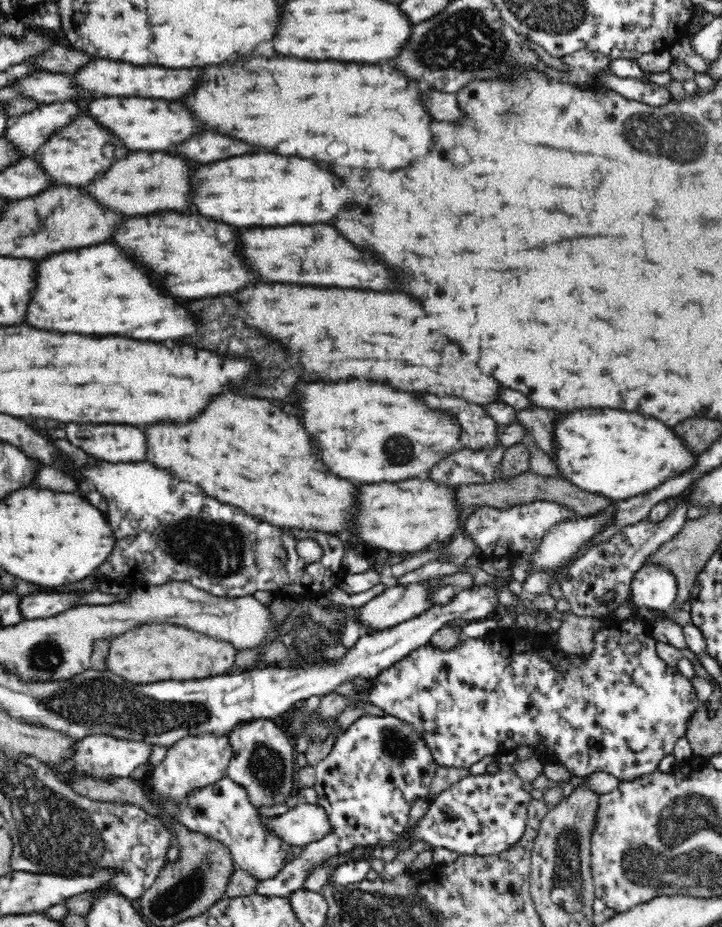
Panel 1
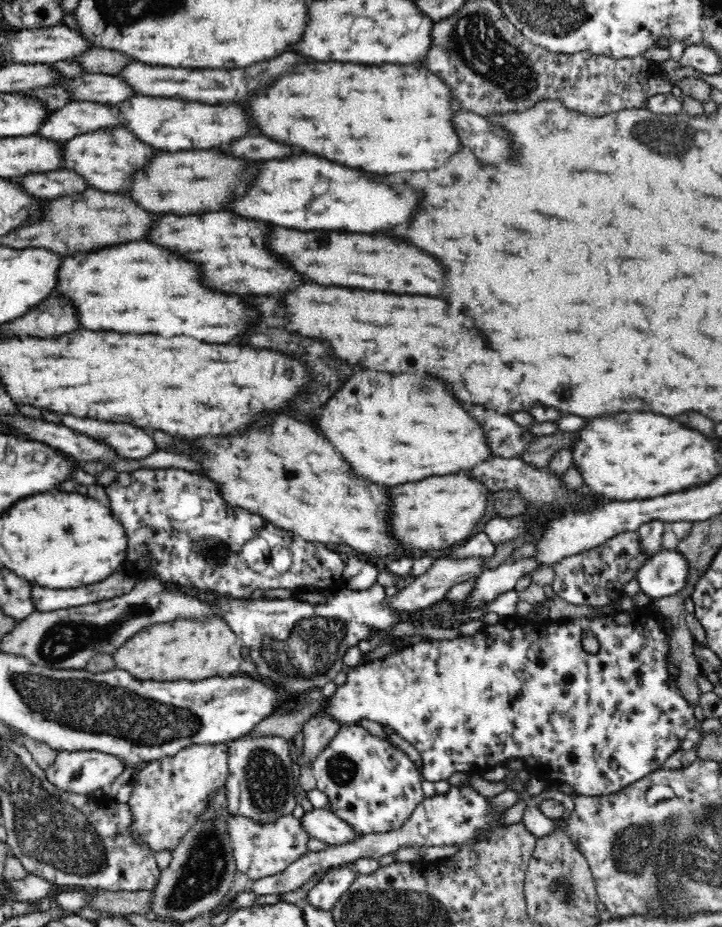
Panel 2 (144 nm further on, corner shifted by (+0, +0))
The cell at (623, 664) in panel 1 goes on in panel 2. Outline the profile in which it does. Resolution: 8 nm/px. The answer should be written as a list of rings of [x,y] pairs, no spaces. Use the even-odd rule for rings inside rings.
[[[636,608],[630,612],[614,612],[610,616],[598,618],[598,620],[570,620],[564,622],[564,626],[556,626],[556,622],[550,622],[548,628],[530,628],[530,622],[524,622],[526,618],[520,616],[508,616],[502,618],[494,626],[484,626],[478,630],[478,634],[472,636],[458,636],[456,640],[424,640],[420,644],[410,644],[408,648],[396,652],[394,656],[388,656],[388,660],[378,660],[374,664],[360,664],[358,668],[348,670],[348,682],[338,688],[338,692],[328,698],[328,706],[322,712],[330,712],[332,718],[338,720],[342,726],[360,724],[362,720],[374,720],[382,724],[384,728],[390,728],[394,734],[398,734],[402,740],[408,740],[422,756],[424,762],[424,778],[438,784],[440,780],[448,780],[454,772],[464,774],[484,774],[492,766],[502,766],[508,760],[522,760],[526,762],[526,768],[530,776],[542,776],[546,778],[546,784],[558,786],[558,784],[570,784],[576,794],[588,794],[588,796],[606,796],[610,792],[620,792],[622,788],[642,780],[644,776],[650,776],[652,772],[658,772],[664,768],[664,762],[668,756],[676,754],[680,748],[680,742],[684,738],[692,738],[692,728],[698,724],[694,718],[694,706],[690,700],[682,694],[682,690],[674,684],[674,676],[670,674],[670,636],[666,630],[662,630],[658,616],[650,608]],[[584,632],[592,632],[600,644],[598,654],[588,654],[580,648],[580,640]]]

